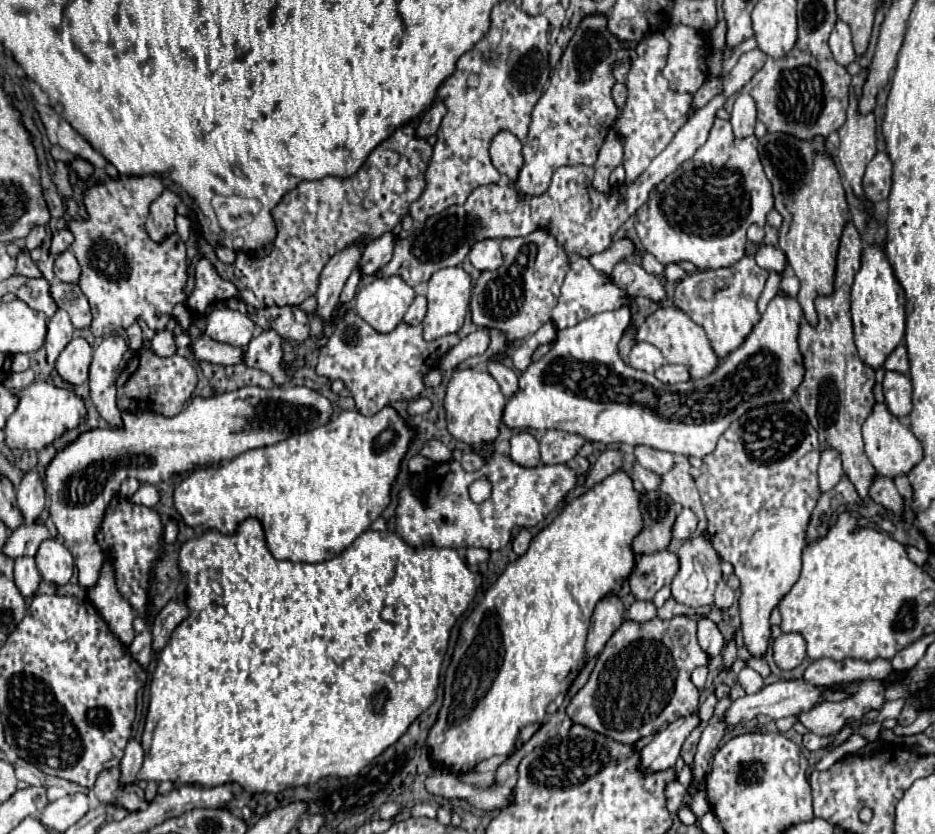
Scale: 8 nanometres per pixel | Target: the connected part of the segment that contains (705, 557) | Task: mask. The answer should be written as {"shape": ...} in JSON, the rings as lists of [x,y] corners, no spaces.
{"shape":[[[690,537],[678,551],[680,569],[670,585],[672,597],[688,607],[700,607],[700,605],[712,605],[714,603],[714,589],[718,585],[718,579],[722,579],[722,561],[718,553],[714,551],[712,543],[706,537]]]}

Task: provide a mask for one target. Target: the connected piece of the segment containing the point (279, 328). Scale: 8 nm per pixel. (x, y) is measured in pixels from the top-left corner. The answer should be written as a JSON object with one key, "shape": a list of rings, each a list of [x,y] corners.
{"shape":[[[268,307],[268,311],[256,317],[256,325],[262,329],[274,329],[286,341],[304,343],[310,335],[308,315],[300,307]]]}

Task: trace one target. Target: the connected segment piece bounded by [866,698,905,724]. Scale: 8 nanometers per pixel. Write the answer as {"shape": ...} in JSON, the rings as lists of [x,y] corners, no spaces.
{"shape":[[[900,698],[894,701],[886,701],[880,710],[879,715],[874,720],[869,720],[866,724],[872,724],[874,722],[882,722],[885,719],[897,719],[900,715],[905,704],[905,699]]]}

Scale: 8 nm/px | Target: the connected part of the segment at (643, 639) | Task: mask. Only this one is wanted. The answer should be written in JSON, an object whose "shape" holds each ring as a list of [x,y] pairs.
{"shape":[[[680,615],[670,621],[660,621],[658,617],[654,617],[648,623],[624,621],[620,629],[610,637],[602,653],[596,657],[596,667],[588,683],[576,693],[576,697],[566,707],[568,717],[578,725],[590,727],[600,735],[606,735],[608,739],[634,745],[636,741],[648,735],[656,735],[674,719],[698,713],[700,691],[690,681],[690,673],[700,665],[708,665],[708,661],[710,659],[706,657],[706,653],[700,649],[696,641],[696,621],[690,617]]]}

